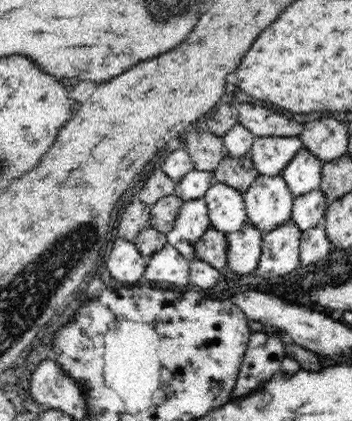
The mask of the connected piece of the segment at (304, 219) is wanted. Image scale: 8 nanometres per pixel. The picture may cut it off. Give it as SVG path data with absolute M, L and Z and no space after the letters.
M320 189L299 195L292 205L291 220L296 222L301 231L313 229L323 224L328 205L329 201Z

